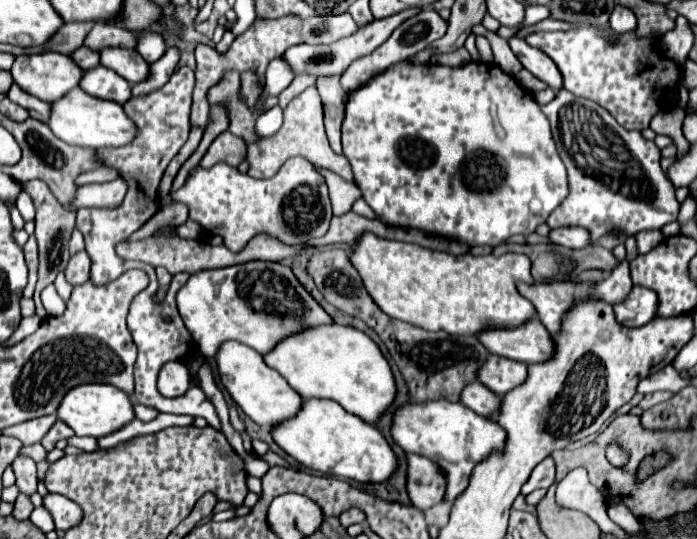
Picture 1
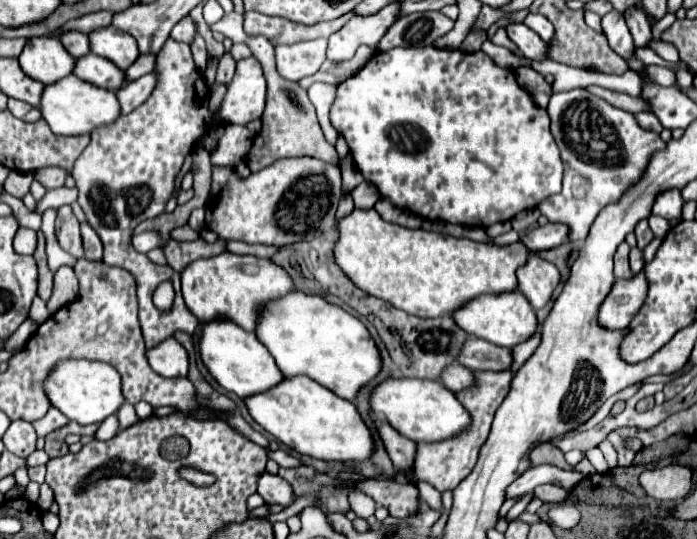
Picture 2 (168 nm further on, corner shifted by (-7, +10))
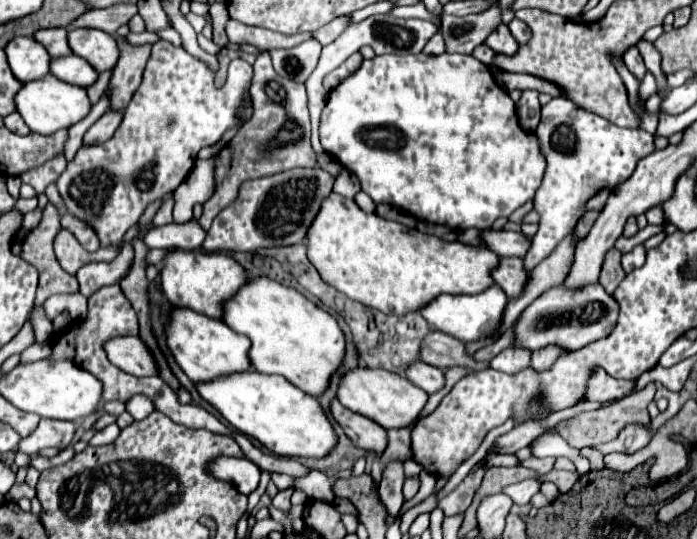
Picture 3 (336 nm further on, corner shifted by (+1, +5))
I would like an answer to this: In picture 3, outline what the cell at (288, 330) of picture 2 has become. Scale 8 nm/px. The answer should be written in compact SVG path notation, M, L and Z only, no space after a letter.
M253 277L239 289L235 299L229 299L223 321L233 331L251 339L249 355L255 371L283 375L313 397L321 397L327 391L333 373L345 357L345 333L335 317L299 291L267 277Z

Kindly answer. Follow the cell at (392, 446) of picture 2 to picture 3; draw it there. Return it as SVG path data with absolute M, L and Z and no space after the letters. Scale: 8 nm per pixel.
M337 399L331 401L331 413L357 447L375 455L383 455L387 449L387 431L383 427L355 411L345 409Z

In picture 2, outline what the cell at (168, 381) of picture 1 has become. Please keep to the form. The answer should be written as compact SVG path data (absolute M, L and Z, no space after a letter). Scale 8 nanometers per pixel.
M167 338L153 348L147 348L145 356L151 368L165 378L187 376L187 368L189 368L187 352L175 338Z

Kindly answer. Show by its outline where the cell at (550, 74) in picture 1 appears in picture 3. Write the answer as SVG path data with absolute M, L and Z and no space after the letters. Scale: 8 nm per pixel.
M499 25L499 29L495 29L495 33L485 39L485 45L489 45L493 51L499 51L505 55L515 55L519 51L519 43L515 41L515 37L507 29L507 25Z

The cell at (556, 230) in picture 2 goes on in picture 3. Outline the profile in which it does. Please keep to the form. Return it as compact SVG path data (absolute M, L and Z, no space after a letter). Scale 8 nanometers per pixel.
M483 231L483 245L499 257L525 257L531 249L531 239L517 231Z

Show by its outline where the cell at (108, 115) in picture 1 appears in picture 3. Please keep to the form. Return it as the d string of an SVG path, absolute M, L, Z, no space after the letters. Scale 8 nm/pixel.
M47 75L39 81L25 83L23 89L19 91L19 95L15 97L15 103L17 103L17 111L21 113L27 127L39 135L51 135L57 129L69 129L71 125L85 119L91 111L91 101L87 97L87 89L65 83L53 75Z

